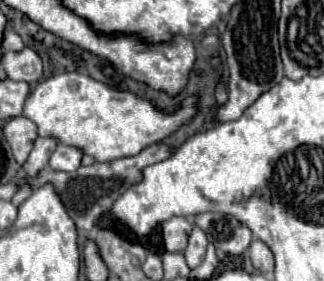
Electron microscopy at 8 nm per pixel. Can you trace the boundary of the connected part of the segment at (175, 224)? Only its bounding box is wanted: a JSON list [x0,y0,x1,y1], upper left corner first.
[162,218,192,252]

